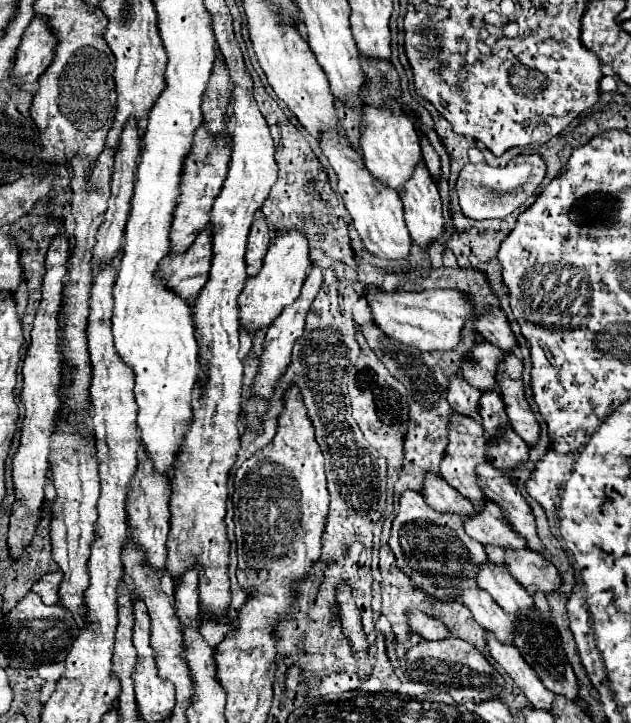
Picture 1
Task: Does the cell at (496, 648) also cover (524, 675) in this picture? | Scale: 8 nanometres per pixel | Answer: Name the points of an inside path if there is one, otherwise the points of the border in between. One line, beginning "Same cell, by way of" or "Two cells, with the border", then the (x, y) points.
Same cell, by way of (509, 663)

